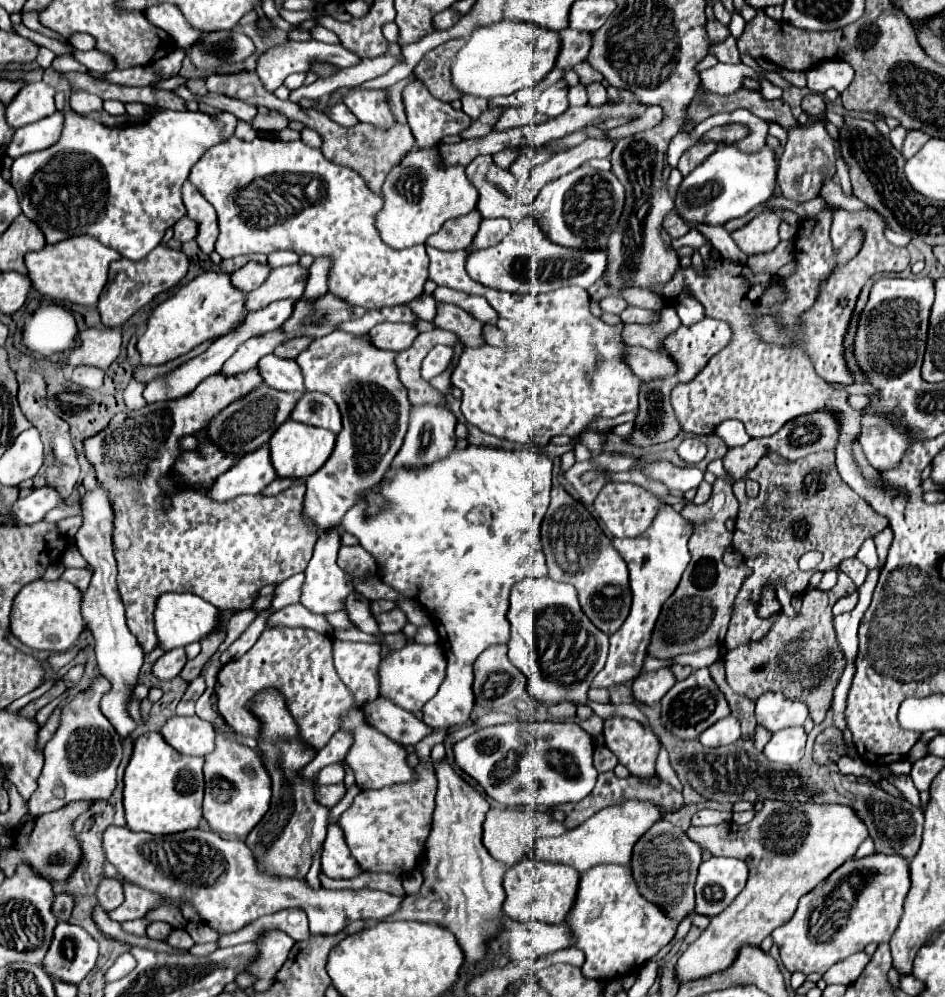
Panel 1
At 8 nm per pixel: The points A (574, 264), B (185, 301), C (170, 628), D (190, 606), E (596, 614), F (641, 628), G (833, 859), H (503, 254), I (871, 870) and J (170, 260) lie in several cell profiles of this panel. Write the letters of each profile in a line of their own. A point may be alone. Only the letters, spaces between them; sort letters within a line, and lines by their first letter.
A H
B
C D
E
F
G
I
J

